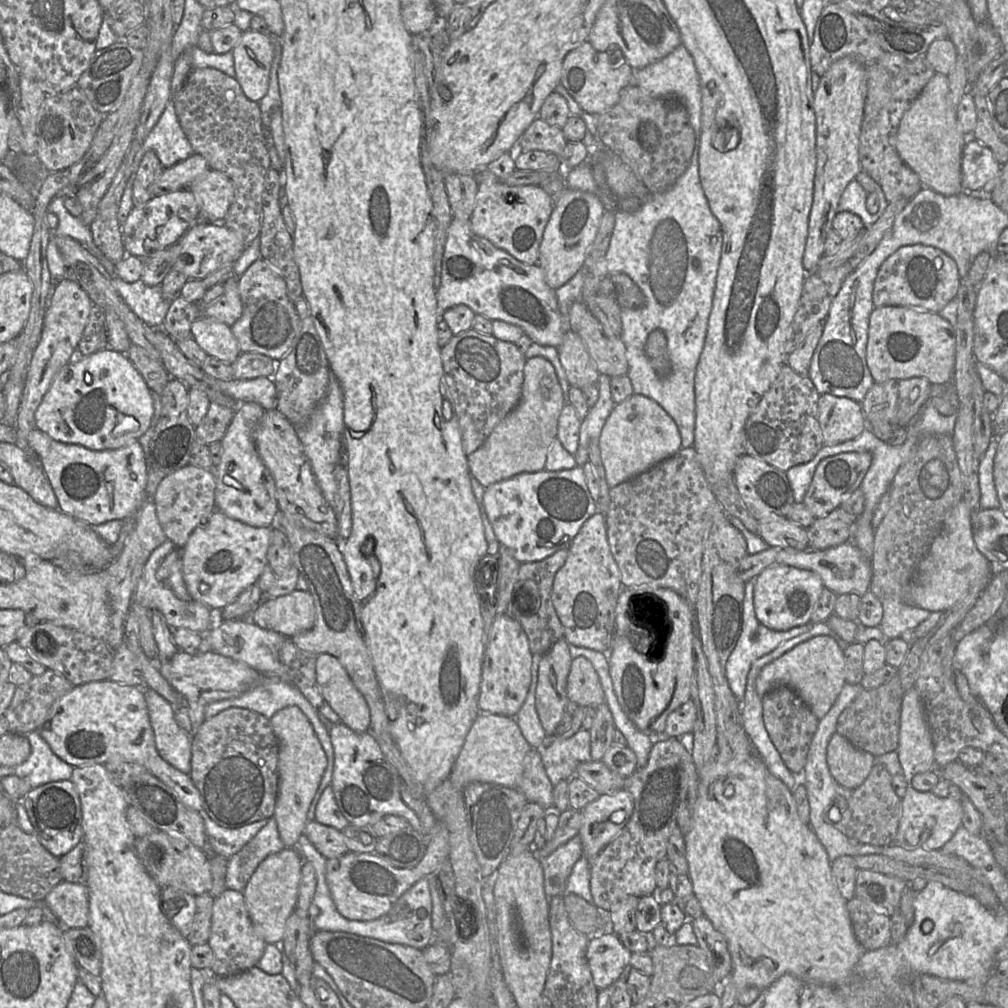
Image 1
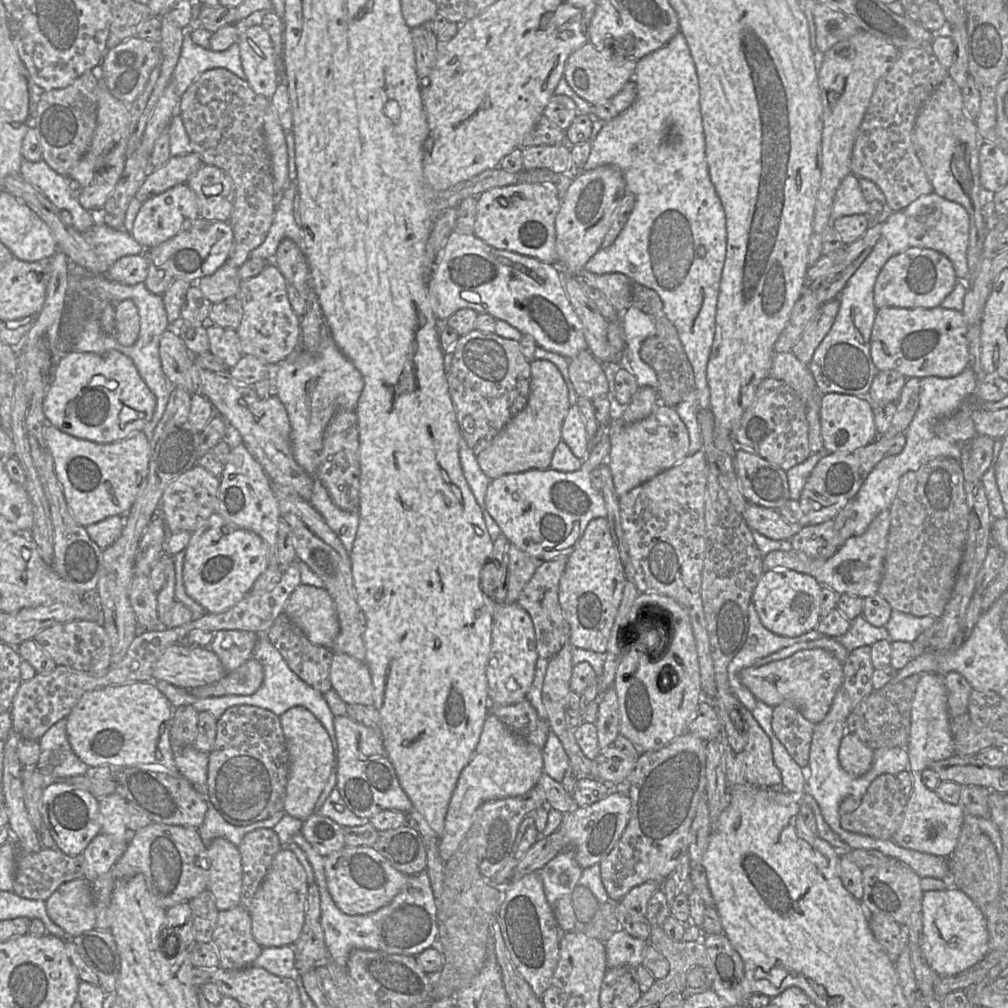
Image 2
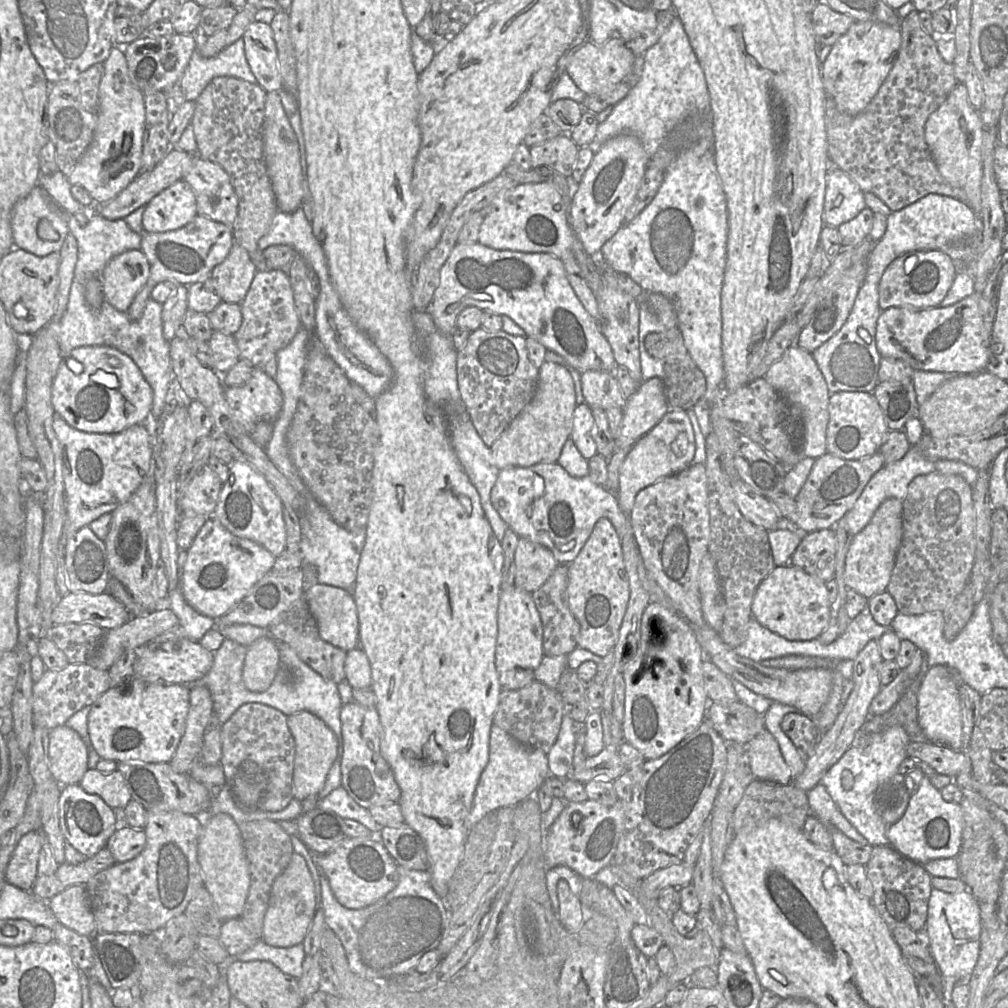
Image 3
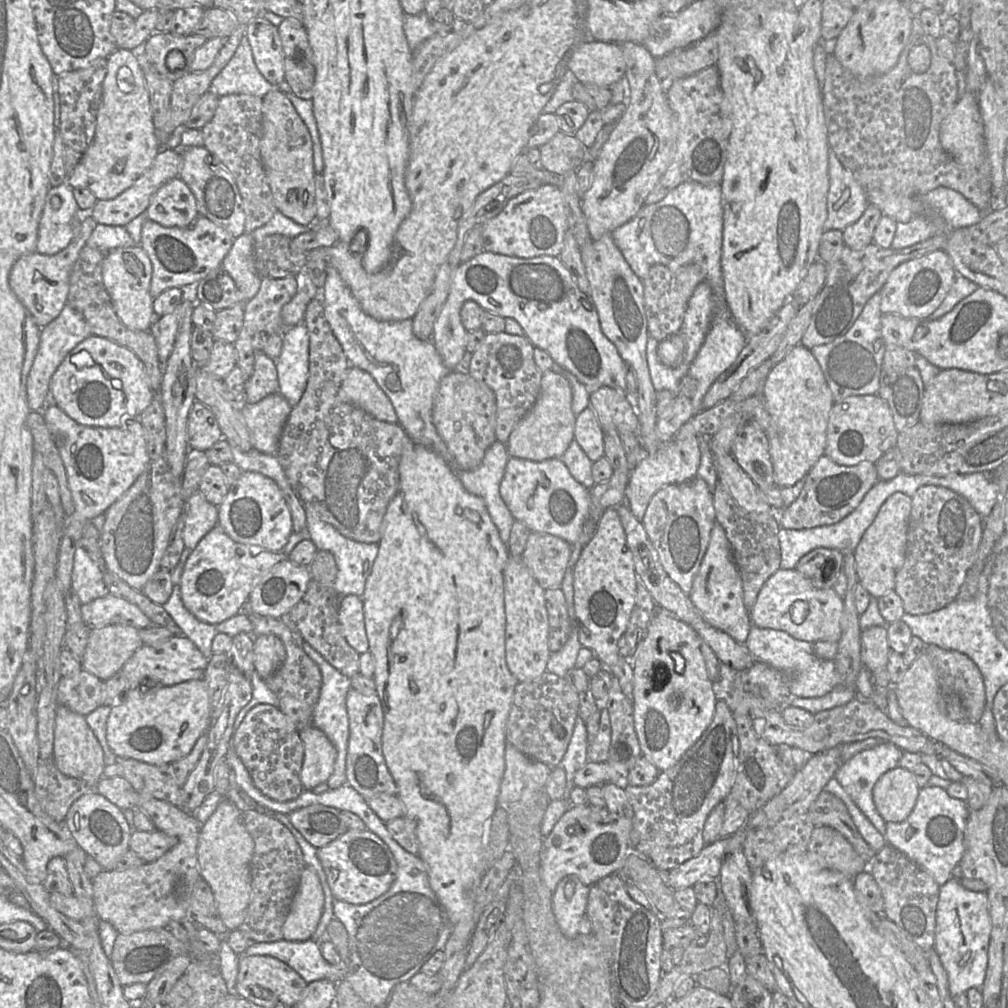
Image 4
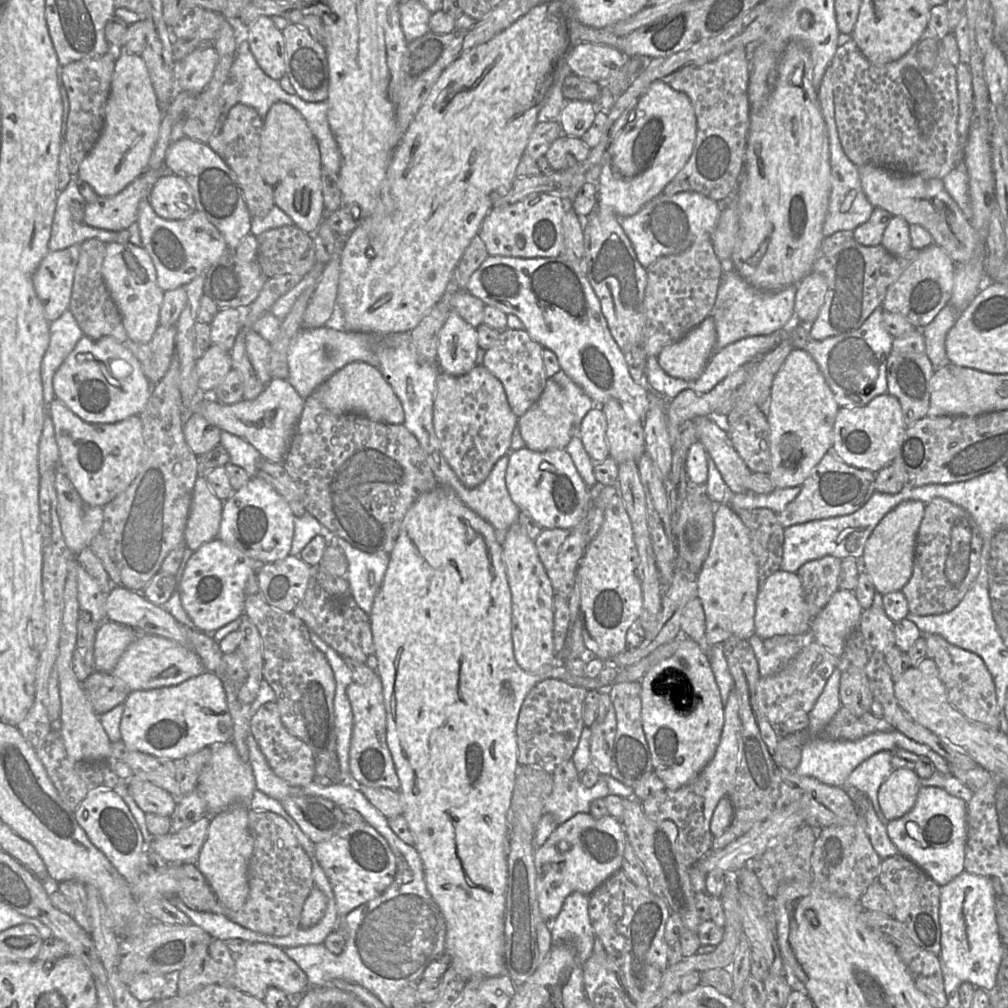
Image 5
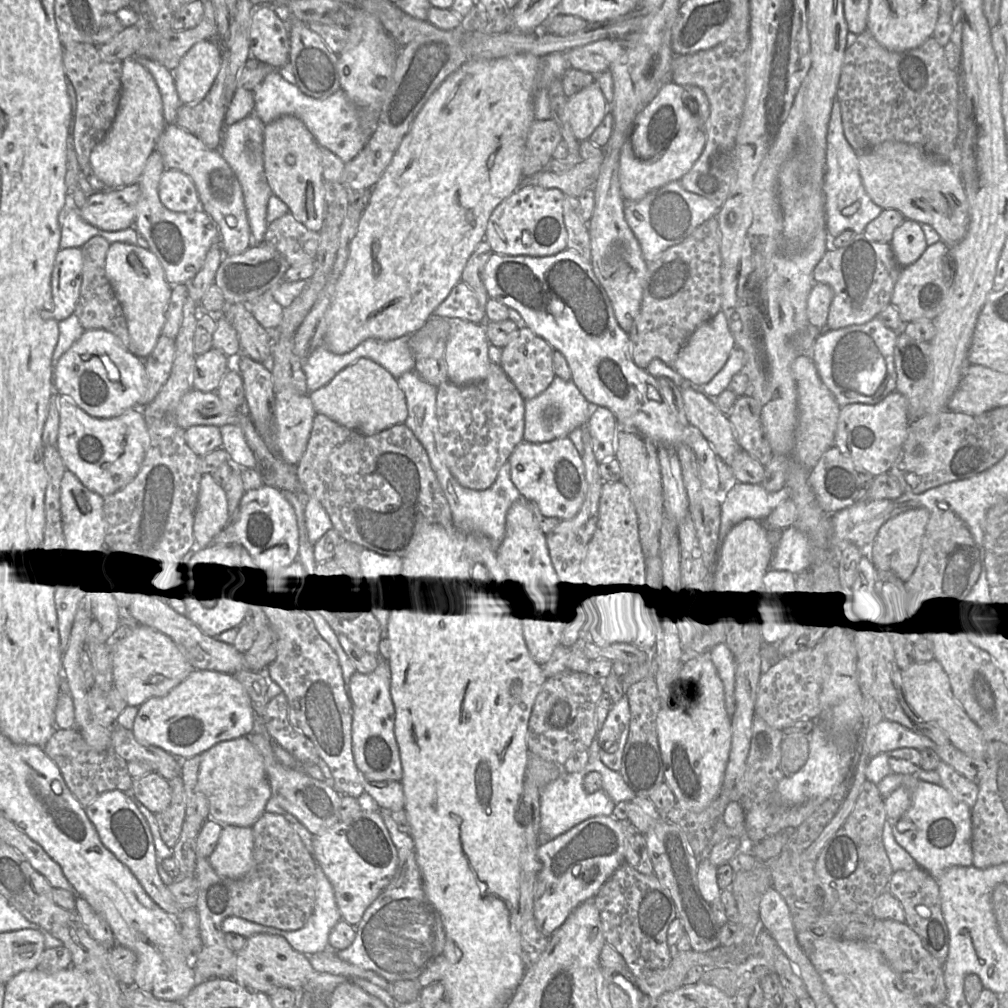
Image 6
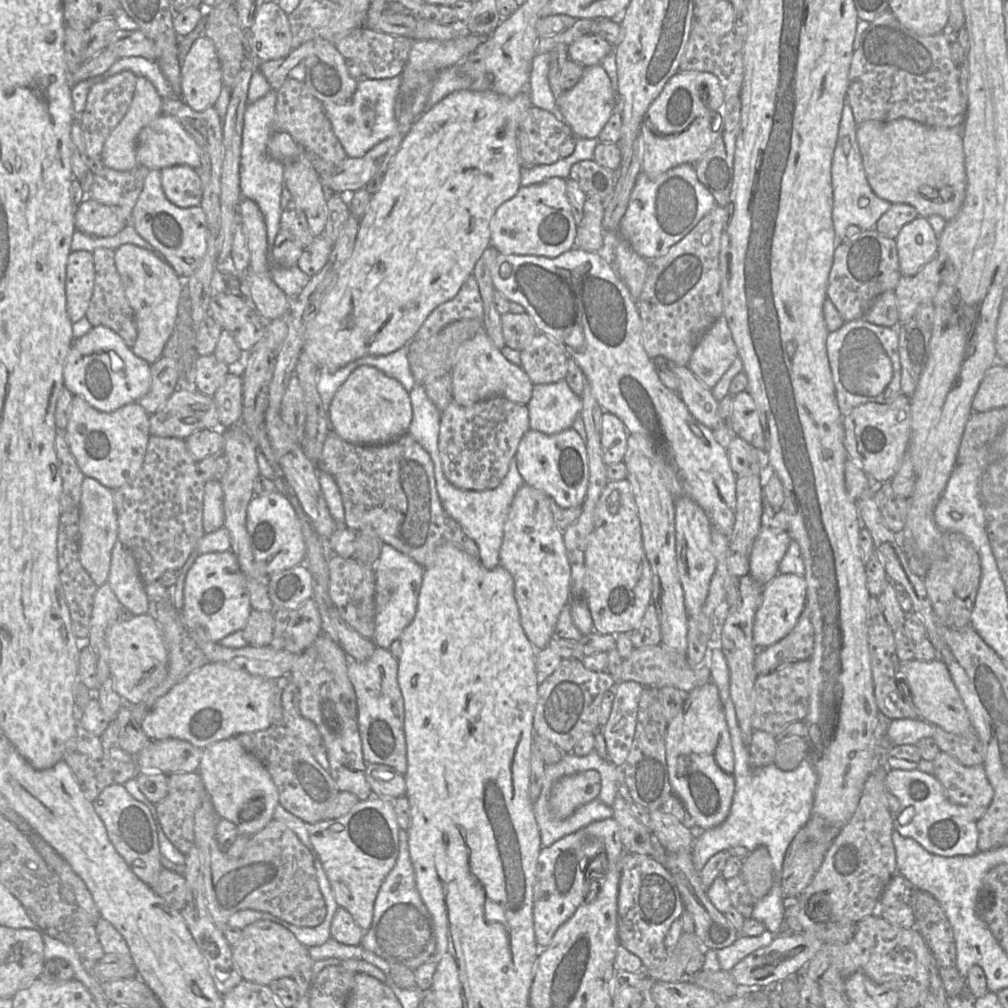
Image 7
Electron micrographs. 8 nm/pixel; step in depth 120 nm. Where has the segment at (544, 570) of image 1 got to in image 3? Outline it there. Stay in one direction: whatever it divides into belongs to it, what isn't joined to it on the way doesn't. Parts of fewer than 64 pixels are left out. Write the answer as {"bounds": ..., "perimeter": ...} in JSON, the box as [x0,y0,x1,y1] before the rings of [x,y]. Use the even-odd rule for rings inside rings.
{"bounds":[531,564,580,656],"perimeter":[[[559,564],[548,580],[531,593],[542,622],[543,652],[546,656],[568,656],[577,647],[580,625],[567,604],[568,565]]]}

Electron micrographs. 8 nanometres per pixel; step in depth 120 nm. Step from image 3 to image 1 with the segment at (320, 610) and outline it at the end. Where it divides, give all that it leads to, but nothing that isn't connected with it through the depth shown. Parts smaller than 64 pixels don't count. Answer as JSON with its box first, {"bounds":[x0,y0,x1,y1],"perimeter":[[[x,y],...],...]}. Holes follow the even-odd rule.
{"bounds":[250,590,313,638],"perimeter":[[[294,590],[277,598],[264,599],[250,614],[250,620],[261,628],[291,638],[313,627],[313,597],[309,591]]]}

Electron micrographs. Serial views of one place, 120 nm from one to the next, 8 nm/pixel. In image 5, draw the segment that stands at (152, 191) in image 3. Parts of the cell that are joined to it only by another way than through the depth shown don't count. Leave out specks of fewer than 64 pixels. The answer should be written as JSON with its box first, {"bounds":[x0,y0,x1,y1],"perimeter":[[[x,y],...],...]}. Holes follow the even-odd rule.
{"bounds":[84,168,165,231],"perimeter":[[[147,168],[116,195],[99,197],[93,203],[86,203],[84,223],[108,231],[127,230],[137,221],[140,202],[149,198],[152,187],[164,173],[165,168]]]}

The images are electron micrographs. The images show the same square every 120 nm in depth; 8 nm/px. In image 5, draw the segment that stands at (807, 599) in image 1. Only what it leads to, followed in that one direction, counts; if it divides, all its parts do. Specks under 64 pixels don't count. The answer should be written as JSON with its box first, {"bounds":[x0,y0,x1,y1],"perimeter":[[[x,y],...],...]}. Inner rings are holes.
{"bounds":[754,570,862,657],"perimeter":[[[778,570],[761,584],[758,592],[754,618],[755,634],[762,639],[775,635],[811,637],[840,657],[848,637],[858,628],[862,612],[853,591],[838,589],[823,609],[816,616],[811,616],[798,574]]]}

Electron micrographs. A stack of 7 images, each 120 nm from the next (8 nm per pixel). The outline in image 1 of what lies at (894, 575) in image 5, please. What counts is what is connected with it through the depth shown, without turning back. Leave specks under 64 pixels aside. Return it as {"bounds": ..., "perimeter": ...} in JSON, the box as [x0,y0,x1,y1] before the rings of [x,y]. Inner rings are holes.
{"bounds":[738,540,872,596],"perimeter":[[[851,540],[825,550],[769,547],[760,553],[745,556],[738,568],[739,576],[743,581],[748,581],[772,565],[788,565],[811,570],[819,575],[824,587],[836,595],[857,594],[862,596],[869,591],[872,580],[871,561],[862,556],[860,549]]]}

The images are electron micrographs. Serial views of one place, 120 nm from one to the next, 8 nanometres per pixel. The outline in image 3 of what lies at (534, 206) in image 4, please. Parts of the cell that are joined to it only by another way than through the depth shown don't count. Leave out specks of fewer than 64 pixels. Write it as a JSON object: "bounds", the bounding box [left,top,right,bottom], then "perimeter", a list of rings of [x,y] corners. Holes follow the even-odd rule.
{"bounds":[478,183,574,259],"perimeter":[[[519,183],[495,196],[481,223],[478,242],[495,250],[546,253],[561,259],[574,257],[574,237],[565,202],[552,183]]]}

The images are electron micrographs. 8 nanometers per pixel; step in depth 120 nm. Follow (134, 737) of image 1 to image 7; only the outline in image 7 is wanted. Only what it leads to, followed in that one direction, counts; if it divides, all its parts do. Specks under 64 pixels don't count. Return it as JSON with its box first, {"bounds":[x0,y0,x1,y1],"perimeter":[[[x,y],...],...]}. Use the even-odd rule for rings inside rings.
{"bounds":[141,662,281,748],"perimeter":[[[210,662],[161,697],[148,711],[141,728],[152,740],[177,738],[205,748],[222,739],[270,727],[271,707],[281,691],[273,679],[252,675],[223,662]]]}

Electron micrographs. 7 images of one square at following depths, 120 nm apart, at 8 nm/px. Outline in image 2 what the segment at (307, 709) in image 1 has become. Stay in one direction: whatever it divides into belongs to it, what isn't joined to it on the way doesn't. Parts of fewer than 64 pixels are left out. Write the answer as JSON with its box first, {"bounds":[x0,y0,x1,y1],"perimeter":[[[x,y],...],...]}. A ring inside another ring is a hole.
{"bounds":[237,634,338,813],"perimeter":[[[259,634],[256,645],[253,650],[253,658],[257,659],[264,670],[264,680],[260,688],[251,695],[245,697],[245,701],[237,703],[238,705],[252,705],[271,711],[277,716],[281,716],[288,709],[295,706],[307,708],[324,726],[332,743],[333,763],[329,778],[318,797],[313,813],[319,813],[321,806],[329,796],[331,790],[336,787],[337,782],[337,765],[338,765],[338,746],[334,730],[334,715],[332,714],[322,693],[315,690],[304,681],[302,681],[288,666],[282,655],[273,646],[266,634]]]}

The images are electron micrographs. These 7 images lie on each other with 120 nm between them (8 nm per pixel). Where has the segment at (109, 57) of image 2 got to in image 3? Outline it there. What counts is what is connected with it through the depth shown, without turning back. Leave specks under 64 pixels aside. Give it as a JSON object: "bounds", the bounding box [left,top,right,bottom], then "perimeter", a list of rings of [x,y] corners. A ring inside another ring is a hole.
{"bounds":[123,33,198,95],"perimeter":[[[173,33],[168,36],[152,37],[142,35],[134,42],[123,47],[131,82],[138,87],[144,95],[157,91],[167,92],[173,85],[180,83],[184,71],[190,61],[192,53],[198,48],[194,34]],[[168,55],[176,58],[172,70],[164,68],[164,60]]]}

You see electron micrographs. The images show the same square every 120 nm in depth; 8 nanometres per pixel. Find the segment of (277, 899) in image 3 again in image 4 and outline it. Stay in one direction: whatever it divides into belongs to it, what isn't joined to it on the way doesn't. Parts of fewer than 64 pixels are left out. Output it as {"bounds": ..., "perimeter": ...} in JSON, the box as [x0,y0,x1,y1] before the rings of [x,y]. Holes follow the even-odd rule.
{"bounds":[282,865,324,940],"perimeter":[[[306,865],[282,927],[283,940],[310,940],[324,909],[324,892],[314,868]]]}

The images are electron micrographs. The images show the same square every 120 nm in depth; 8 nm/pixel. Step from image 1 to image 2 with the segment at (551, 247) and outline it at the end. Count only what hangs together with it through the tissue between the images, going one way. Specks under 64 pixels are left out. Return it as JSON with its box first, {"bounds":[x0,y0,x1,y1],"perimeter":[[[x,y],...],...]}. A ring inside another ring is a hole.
{"bounds":[555,165,626,276],"perimeter":[[[605,165],[583,171],[573,178],[555,219],[557,266],[563,274],[576,276],[589,259],[601,248],[612,223],[618,202],[626,194],[623,175],[613,166]]]}

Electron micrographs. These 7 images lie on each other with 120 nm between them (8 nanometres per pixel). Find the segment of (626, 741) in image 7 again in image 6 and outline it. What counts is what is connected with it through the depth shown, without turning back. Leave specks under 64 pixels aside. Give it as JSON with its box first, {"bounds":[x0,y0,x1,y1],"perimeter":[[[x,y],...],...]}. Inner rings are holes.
{"bounds":[596,696,630,771],"perimeter":[[[622,696],[611,709],[596,735],[600,760],[611,770],[619,771],[630,724],[629,702]]]}

